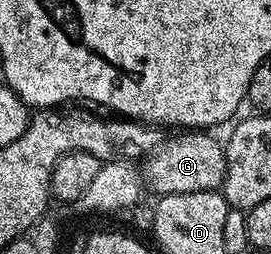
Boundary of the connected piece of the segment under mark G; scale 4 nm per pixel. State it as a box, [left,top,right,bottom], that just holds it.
[141,132,227,194]

